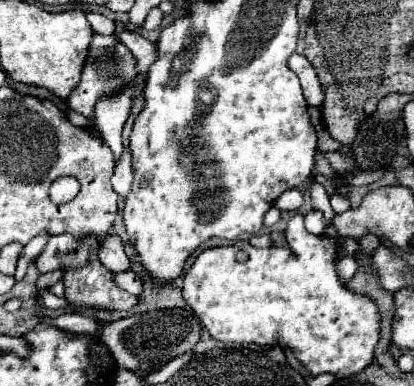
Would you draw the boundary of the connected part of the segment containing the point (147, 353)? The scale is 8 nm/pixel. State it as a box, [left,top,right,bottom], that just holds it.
[41,308,200,370]

